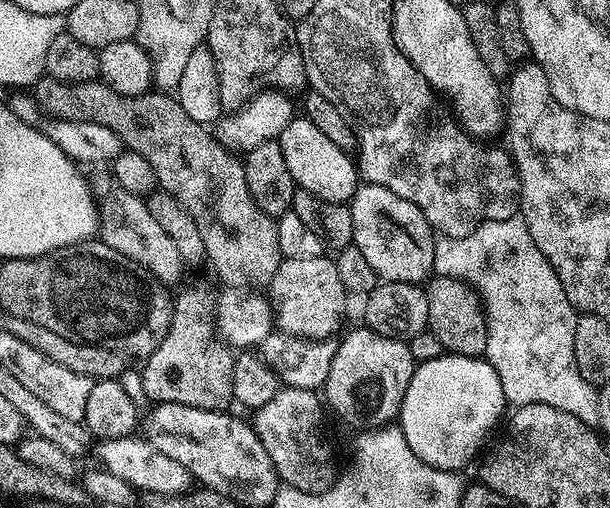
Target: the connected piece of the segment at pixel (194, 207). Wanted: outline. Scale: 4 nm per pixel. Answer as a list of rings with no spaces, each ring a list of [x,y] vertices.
[[[41,78],[33,85],[35,103],[45,116],[52,120],[87,122],[106,126],[117,134],[120,145],[126,151],[141,154],[153,168],[155,183],[164,192],[174,196],[178,204],[193,218],[197,234],[201,234],[202,255],[207,256],[217,279],[224,289],[263,290],[270,285],[273,274],[277,274],[280,262],[279,243],[275,230],[276,221],[265,215],[253,202],[249,186],[245,182],[242,163],[222,144],[209,135],[204,125],[187,119],[174,95],[163,90],[144,92],[141,96],[122,96],[102,82],[90,80],[84,84],[61,84],[50,78]]]

